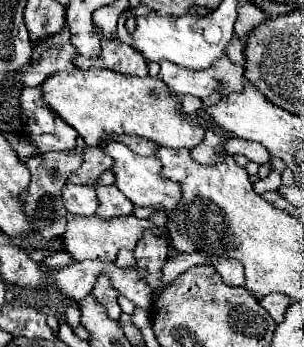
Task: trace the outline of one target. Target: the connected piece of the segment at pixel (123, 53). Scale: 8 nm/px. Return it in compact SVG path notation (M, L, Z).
M95 25L95 29L101 38L103 55L99 55L97 59L85 59L85 57L77 55L75 57L77 67L81 67L81 69L99 67L99 69L111 69L111 71L117 71L123 75L147 77L149 69L147 69L147 63L141 55L137 55L129 45L121 43L119 39L113 39L113 41L106 39L98 25Z

